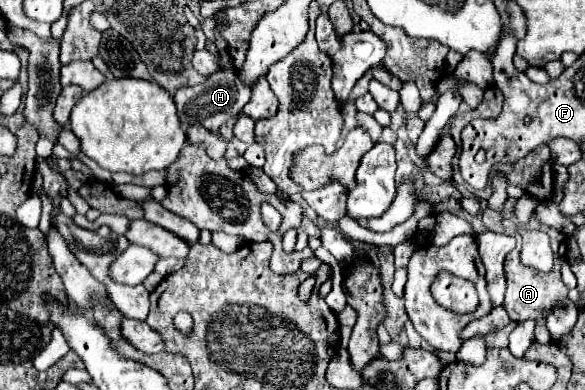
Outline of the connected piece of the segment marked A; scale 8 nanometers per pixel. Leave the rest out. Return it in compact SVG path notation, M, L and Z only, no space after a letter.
M547 229L549 237L551 237L551 249L555 253L555 265L549 273L539 273L535 269L529 269L525 267L520 261L520 250L522 247L522 238L518 232L514 234L515 238L519 238L519 244L512 250L505 258L504 271L505 279L507 279L507 293L505 293L505 301L503 301L503 307L507 309L507 315L513 319L513 321L525 321L525 319L535 319L537 323L543 323L543 317L545 313L563 297L567 297L567 287L565 283L561 281L561 263L563 263L563 257L565 257L565 251L567 251L567 237L561 233L561 231L555 231L555 229Z

